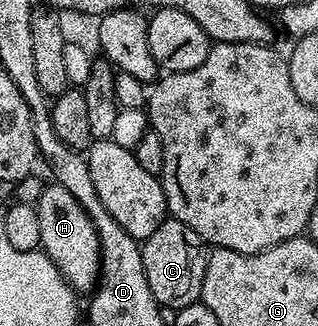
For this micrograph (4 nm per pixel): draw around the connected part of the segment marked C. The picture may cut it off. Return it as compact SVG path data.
M165 219L153 235L142 238L145 279L149 279L149 291L153 291L160 306L177 310L196 304L203 296L203 280L207 266L208 246L199 238L197 231L185 227L185 223Z

